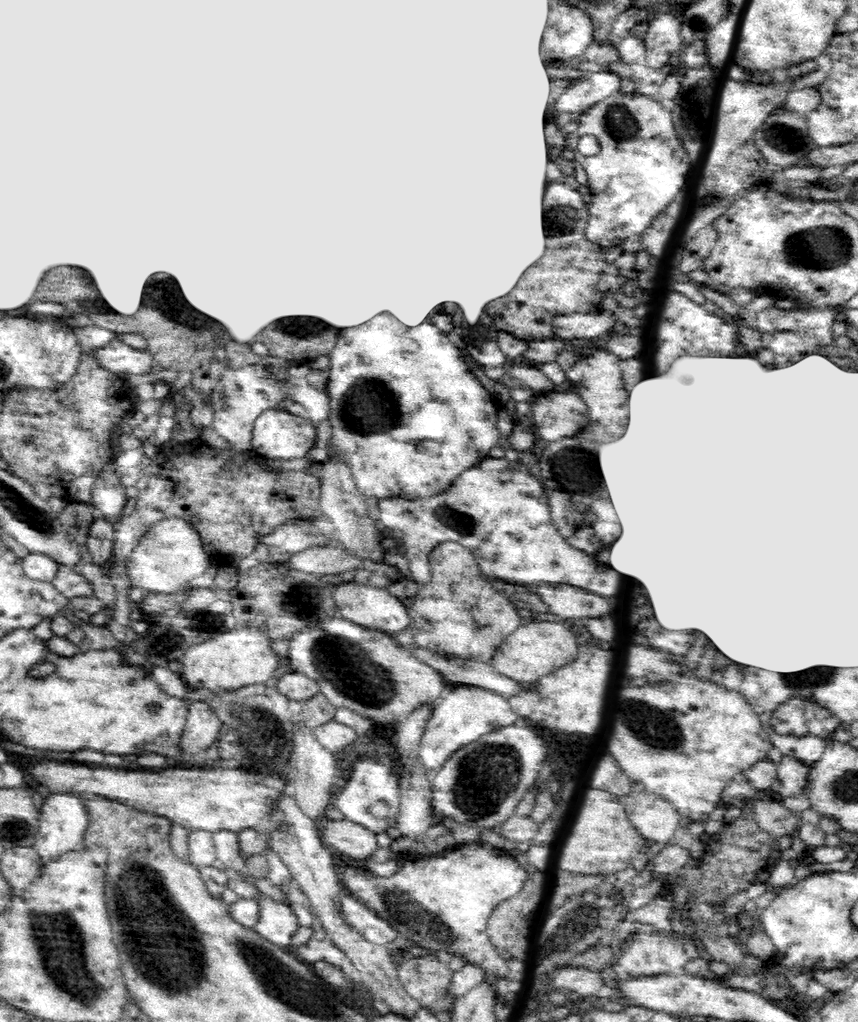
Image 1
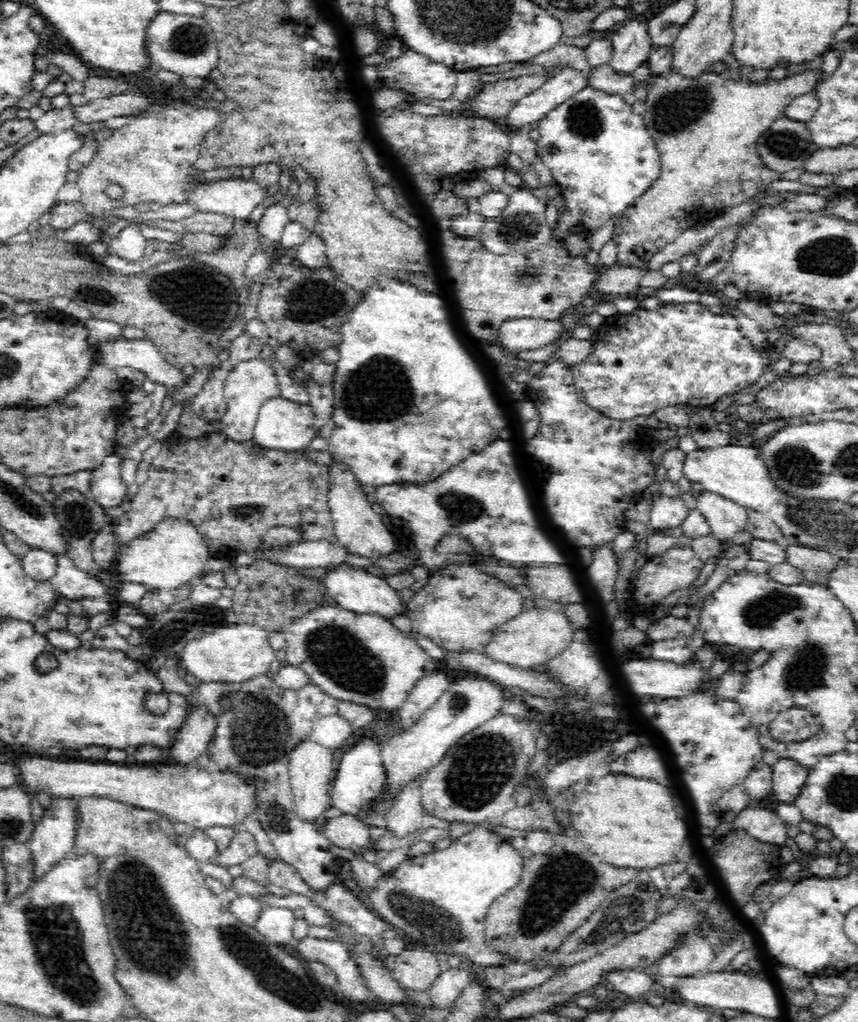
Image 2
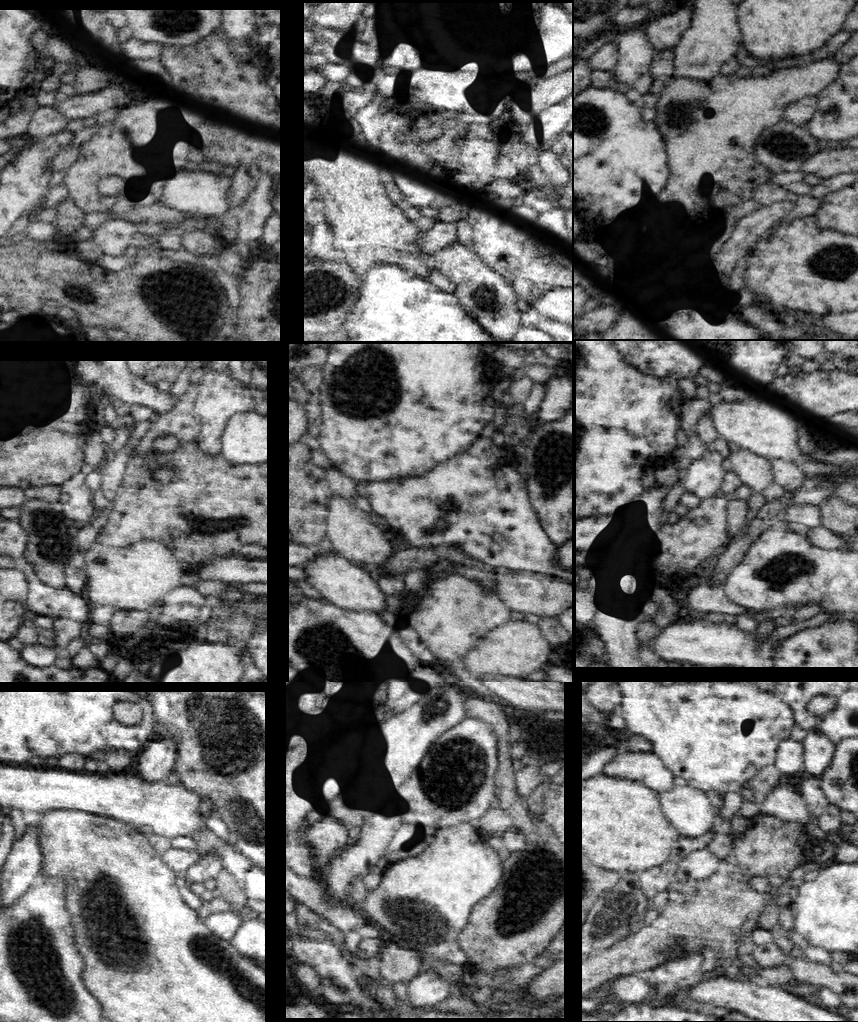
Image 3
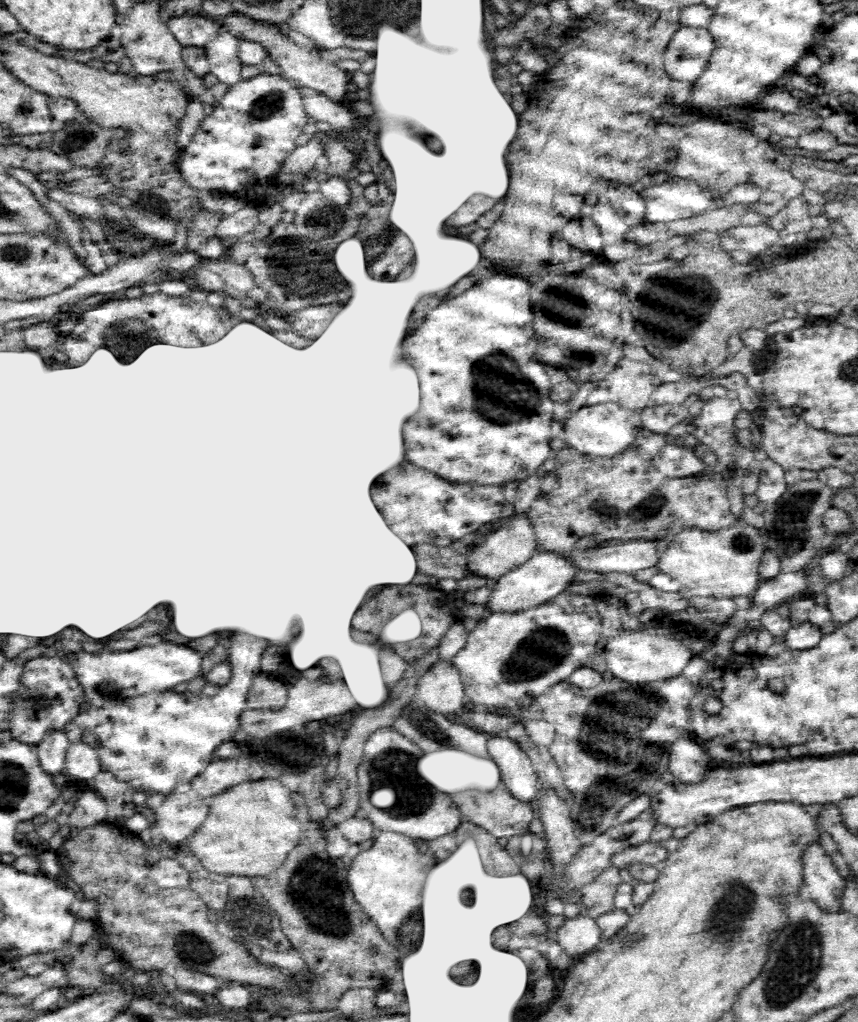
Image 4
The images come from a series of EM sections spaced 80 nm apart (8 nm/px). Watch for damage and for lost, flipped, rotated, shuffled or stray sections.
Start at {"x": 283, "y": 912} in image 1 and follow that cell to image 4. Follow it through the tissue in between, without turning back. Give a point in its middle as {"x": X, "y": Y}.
{"x": 578, "y": 936}

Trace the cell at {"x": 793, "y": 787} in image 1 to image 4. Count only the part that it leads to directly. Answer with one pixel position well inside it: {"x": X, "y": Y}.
{"x": 52, "y": 753}

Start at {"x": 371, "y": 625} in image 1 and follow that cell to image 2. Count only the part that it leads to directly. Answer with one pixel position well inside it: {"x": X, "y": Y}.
{"x": 356, "y": 591}

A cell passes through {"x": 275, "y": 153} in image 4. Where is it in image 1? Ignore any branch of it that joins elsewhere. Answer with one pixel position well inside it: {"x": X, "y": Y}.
{"x": 641, "y": 164}

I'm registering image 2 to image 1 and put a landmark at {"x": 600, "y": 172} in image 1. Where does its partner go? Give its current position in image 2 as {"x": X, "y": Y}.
{"x": 564, "y": 176}

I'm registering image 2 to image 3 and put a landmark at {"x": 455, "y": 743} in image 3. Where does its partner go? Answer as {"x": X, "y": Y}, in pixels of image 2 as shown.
{"x": 479, "y": 744}

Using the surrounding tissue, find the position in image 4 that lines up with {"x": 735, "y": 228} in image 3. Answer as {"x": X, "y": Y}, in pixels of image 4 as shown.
{"x": 117, "y": 218}

